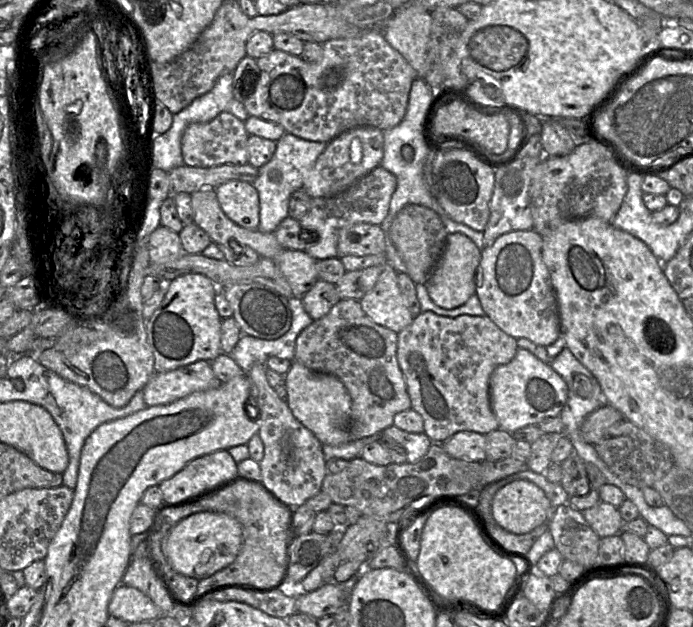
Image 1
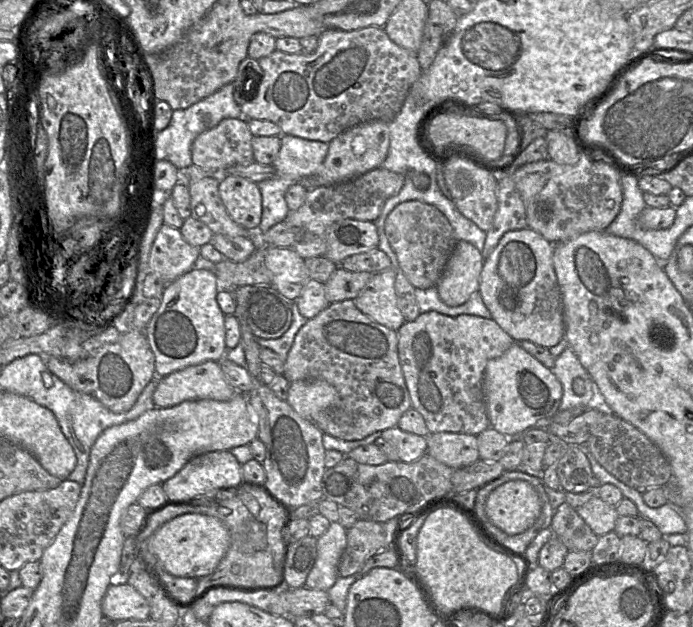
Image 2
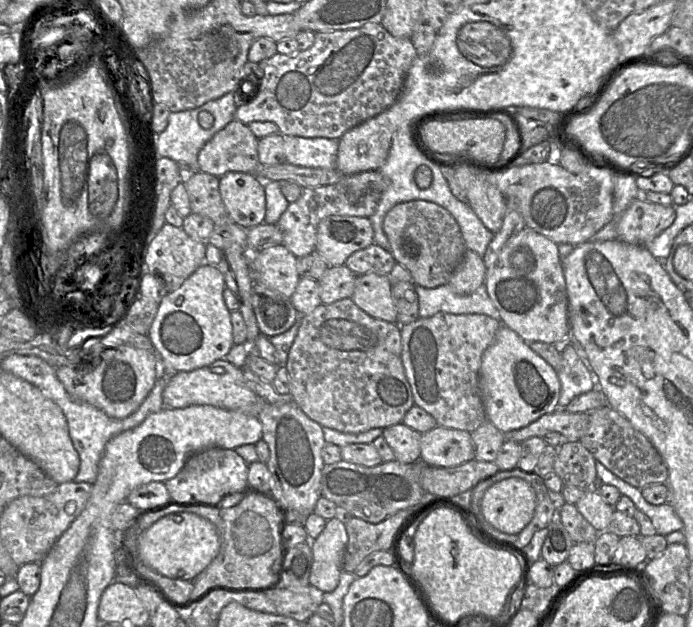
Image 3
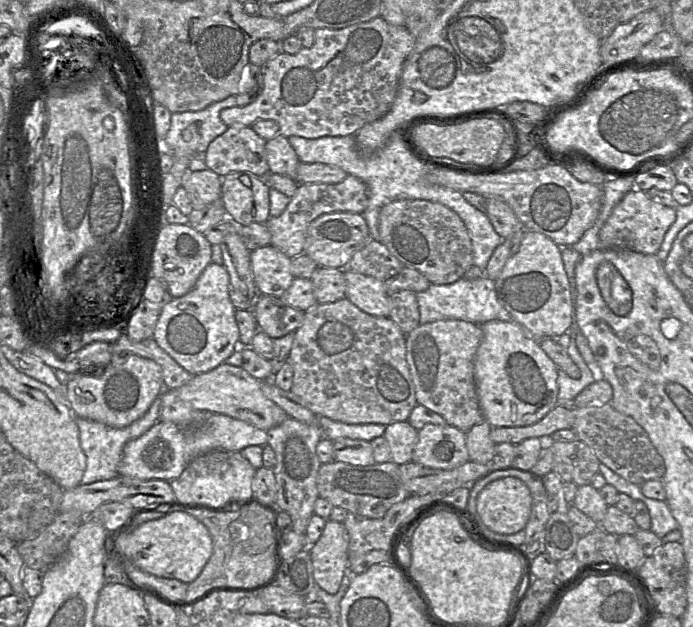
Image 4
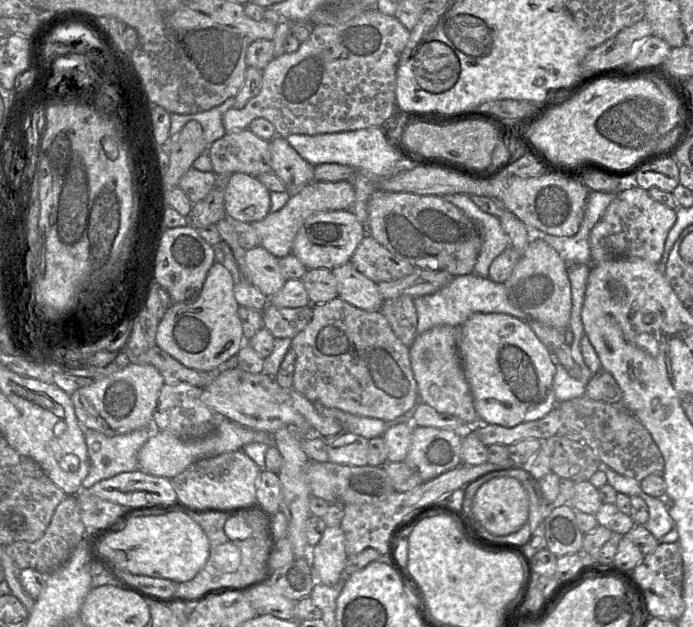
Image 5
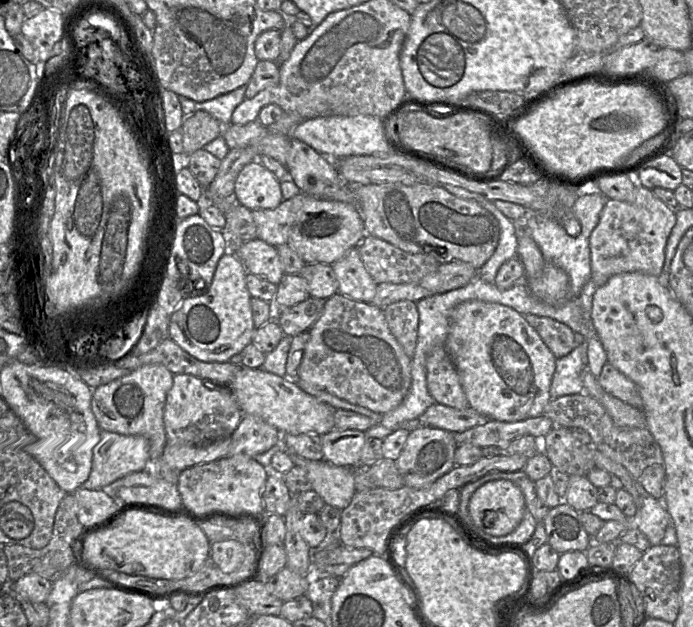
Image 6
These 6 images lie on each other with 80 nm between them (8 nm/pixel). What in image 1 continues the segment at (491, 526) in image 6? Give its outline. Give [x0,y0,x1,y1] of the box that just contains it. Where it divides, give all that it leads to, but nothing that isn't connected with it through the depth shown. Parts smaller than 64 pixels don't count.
[491,480,553,534]

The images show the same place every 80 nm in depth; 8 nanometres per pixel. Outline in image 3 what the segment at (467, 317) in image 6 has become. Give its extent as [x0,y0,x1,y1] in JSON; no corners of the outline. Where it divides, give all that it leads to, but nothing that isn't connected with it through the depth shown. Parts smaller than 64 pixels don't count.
[479,325,561,433]

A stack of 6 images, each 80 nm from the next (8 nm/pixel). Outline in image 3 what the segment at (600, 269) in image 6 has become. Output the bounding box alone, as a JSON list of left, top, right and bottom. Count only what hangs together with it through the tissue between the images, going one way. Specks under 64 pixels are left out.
[617,193,675,246]

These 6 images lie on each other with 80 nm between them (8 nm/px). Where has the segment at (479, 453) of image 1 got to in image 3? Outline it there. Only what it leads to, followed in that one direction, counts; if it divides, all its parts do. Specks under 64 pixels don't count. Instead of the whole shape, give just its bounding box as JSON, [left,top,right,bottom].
[420,426,475,467]

